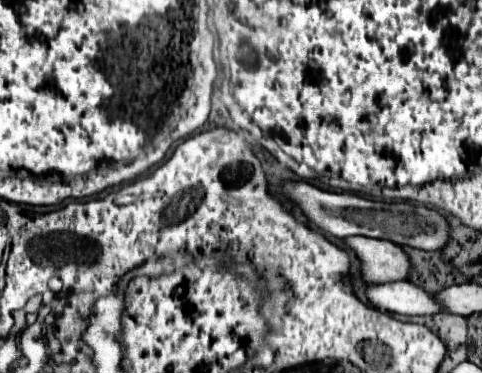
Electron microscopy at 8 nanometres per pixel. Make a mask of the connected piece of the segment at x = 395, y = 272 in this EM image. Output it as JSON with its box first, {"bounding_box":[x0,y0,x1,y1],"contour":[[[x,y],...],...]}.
{"bounding_box":[344,237,412,283],"contour":[[[348,237],[344,241],[362,259],[362,277],[368,283],[406,281],[410,277],[412,263],[400,245],[368,237]]]}

